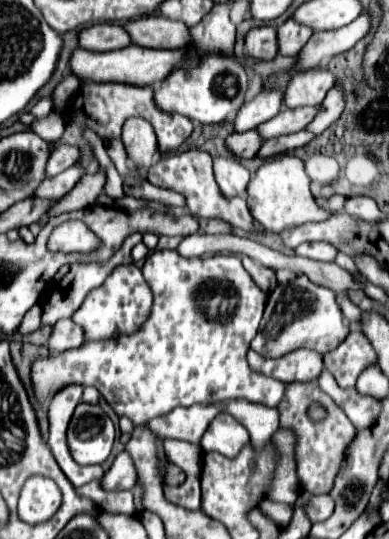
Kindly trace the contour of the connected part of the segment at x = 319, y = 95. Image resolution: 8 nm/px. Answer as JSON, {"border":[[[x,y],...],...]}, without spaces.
{"border":[[[324,67],[300,71],[290,79],[284,91],[284,105],[290,109],[304,105],[320,105],[334,85],[336,75]]]}

